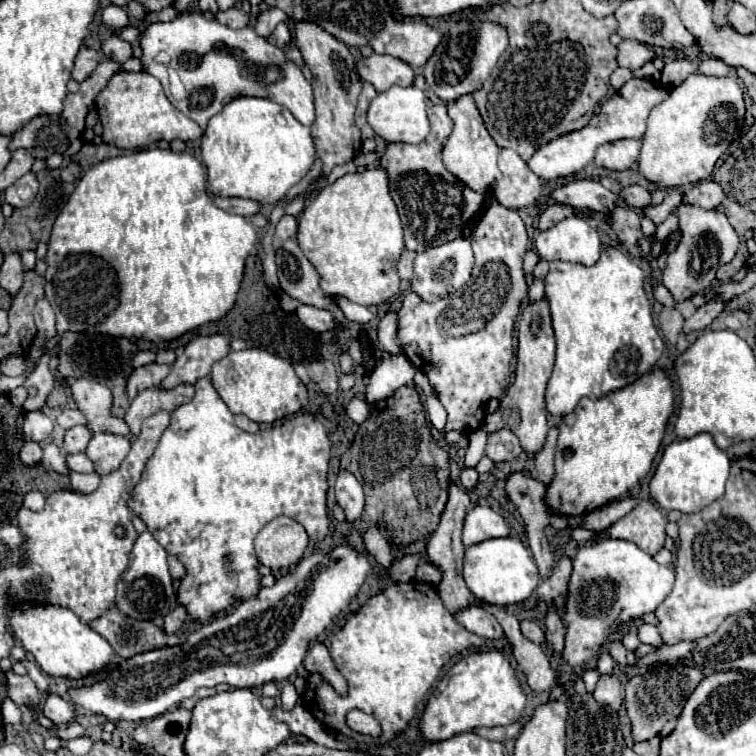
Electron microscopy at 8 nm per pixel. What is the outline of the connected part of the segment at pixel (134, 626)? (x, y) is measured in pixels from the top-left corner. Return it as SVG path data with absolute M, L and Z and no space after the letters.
M117 606L109 608L97 620L91 620L89 626L95 632L99 632L111 644L111 648L123 658L131 658L151 648L175 646L181 642L175 634L173 636L165 634L163 628L155 626L149 620L143 622L143 620L127 618Z

